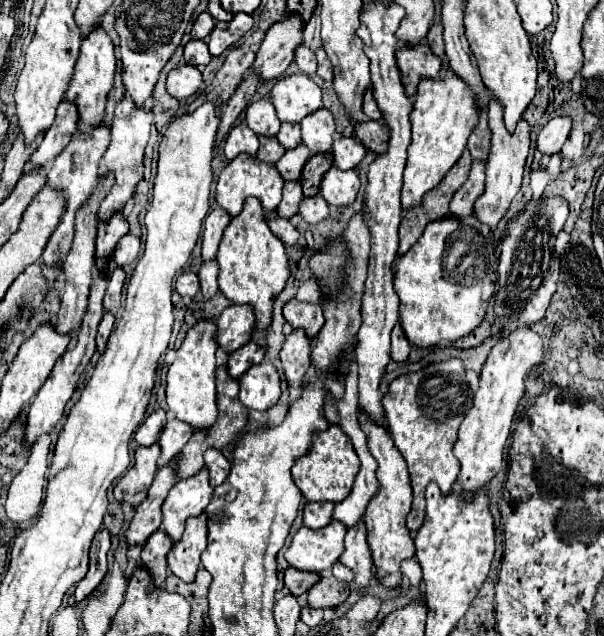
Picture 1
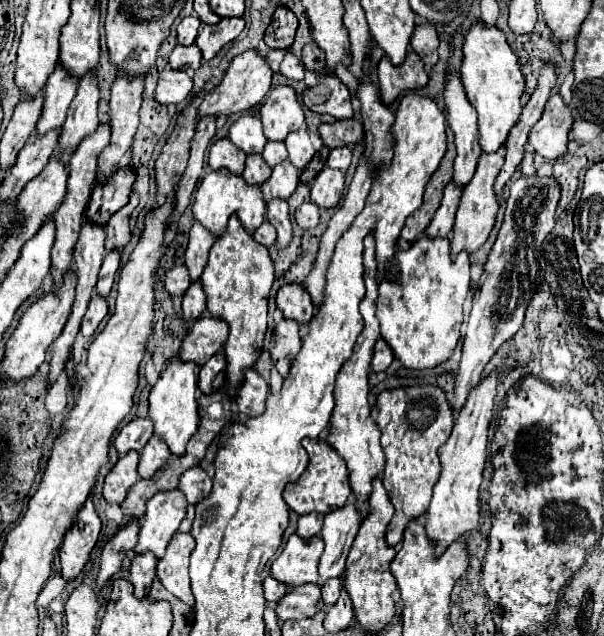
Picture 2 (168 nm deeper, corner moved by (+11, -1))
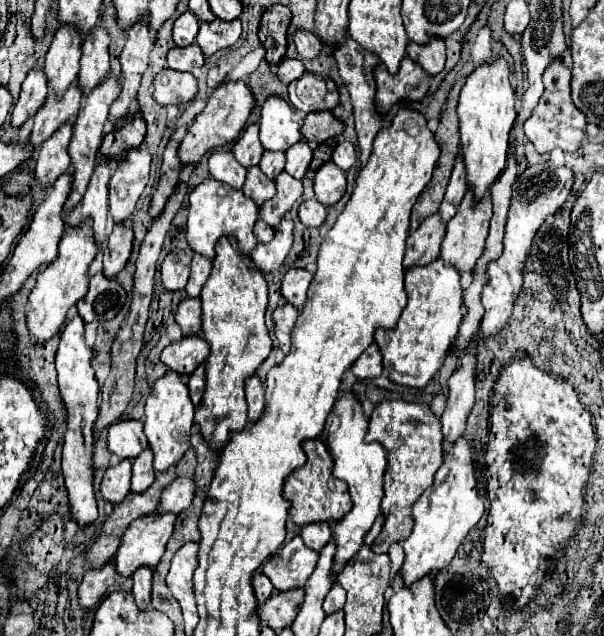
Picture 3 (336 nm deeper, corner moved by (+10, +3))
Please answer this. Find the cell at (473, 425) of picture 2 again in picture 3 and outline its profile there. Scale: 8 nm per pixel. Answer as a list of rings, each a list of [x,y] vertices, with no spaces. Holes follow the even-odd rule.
[[[458,437],[454,445],[448,449],[442,467],[436,471],[432,487],[428,487],[422,497],[412,507],[414,527],[406,541],[402,541],[402,547],[406,551],[406,559],[402,565],[404,583],[410,585],[418,581],[420,577],[428,575],[430,571],[444,569],[460,543],[466,539],[468,531],[476,527],[476,523],[484,515],[484,503],[478,497],[476,489],[476,473],[474,473],[474,447],[470,437]]]

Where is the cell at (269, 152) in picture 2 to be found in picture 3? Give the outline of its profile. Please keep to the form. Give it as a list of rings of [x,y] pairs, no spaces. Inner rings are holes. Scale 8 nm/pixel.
[[[264,151],[262,161],[260,161],[260,169],[262,169],[262,173],[264,173],[266,177],[276,179],[276,175],[284,169],[284,163],[286,163],[284,153],[270,153],[270,151]]]

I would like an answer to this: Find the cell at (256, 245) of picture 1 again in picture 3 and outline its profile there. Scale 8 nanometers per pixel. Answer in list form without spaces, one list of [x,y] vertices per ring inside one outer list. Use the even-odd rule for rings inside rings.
[[[224,235],[218,241],[212,273],[202,287],[200,299],[184,297],[176,309],[176,323],[184,335],[200,333],[202,325],[202,335],[210,343],[210,357],[206,359],[206,391],[202,397],[206,409],[198,409],[194,421],[200,425],[204,439],[214,449],[222,449],[228,441],[228,433],[240,431],[246,425],[244,381],[260,367],[272,349],[272,339],[264,323],[268,305],[266,275],[246,253],[240,251],[234,237]]]

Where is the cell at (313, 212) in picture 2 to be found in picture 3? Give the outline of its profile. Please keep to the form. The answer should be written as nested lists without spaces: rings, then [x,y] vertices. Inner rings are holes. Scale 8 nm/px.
[[[306,199],[300,203],[298,217],[306,227],[320,227],[326,219],[326,207],[318,199]]]

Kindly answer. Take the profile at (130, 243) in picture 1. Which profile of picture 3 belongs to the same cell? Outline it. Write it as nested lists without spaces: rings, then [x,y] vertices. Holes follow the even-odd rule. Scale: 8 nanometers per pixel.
[[[142,143],[128,151],[128,157],[118,163],[112,179],[110,179],[110,201],[108,213],[112,223],[118,225],[128,219],[148,183],[150,173],[150,153],[148,147]]]

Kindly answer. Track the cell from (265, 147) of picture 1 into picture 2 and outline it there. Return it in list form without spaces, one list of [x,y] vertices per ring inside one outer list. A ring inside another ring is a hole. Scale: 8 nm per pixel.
[[[261,155],[247,157],[243,177],[249,185],[261,185],[269,179],[269,175],[271,175],[271,169],[269,169],[269,165],[265,165],[265,161],[261,161]]]

